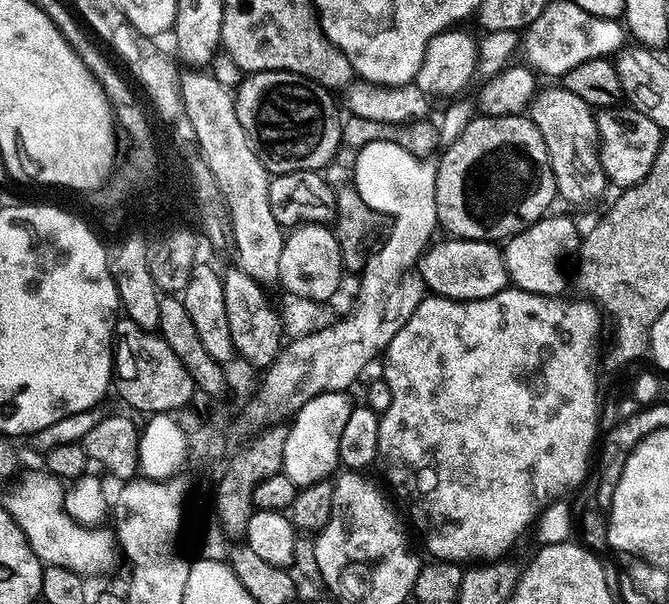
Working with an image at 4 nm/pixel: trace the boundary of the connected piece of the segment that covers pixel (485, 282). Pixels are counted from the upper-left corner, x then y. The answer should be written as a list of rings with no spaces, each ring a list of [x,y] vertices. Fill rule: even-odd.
[[[437,239],[425,248],[418,261],[418,271],[429,293],[448,300],[481,300],[509,287],[508,271],[503,251],[487,240]]]

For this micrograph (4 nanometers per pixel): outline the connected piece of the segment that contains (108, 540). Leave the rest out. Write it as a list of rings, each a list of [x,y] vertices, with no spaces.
[[[46,470],[39,471],[28,473],[2,500],[2,507],[18,522],[37,558],[84,574],[112,563],[116,555],[113,533],[101,527],[85,528],[73,520],[65,510],[63,483]]]

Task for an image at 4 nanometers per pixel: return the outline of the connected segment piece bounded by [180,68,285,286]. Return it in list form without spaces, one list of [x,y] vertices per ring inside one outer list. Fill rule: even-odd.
[[[188,68],[181,73],[180,89],[186,116],[194,127],[201,156],[214,174],[231,216],[232,240],[238,254],[237,265],[263,286],[277,283],[285,233],[270,209],[271,175],[265,170],[245,127],[238,119],[235,95],[231,89],[222,86],[212,73],[200,68]]]

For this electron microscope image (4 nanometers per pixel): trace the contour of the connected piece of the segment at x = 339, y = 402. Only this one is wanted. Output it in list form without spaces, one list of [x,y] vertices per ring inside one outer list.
[[[330,391],[315,395],[295,411],[283,450],[282,470],[298,488],[329,479],[339,467],[342,429],[356,407],[349,391]]]

